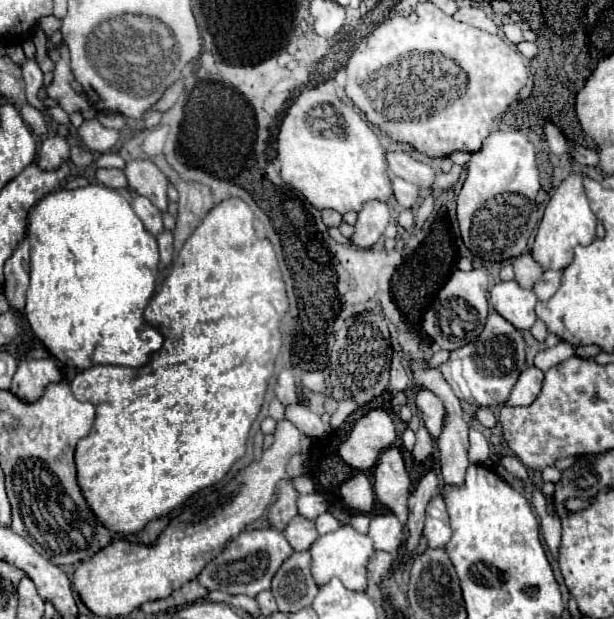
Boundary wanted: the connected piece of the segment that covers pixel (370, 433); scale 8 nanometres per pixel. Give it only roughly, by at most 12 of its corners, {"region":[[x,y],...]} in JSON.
{"region":[[374,408],[354,424],[338,454],[368,470],[390,448],[396,426]]}

